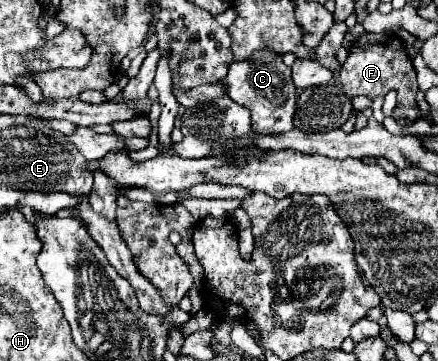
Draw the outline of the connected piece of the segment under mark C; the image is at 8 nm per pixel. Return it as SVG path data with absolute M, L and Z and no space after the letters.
M264 49L254 53L246 61L234 61L228 69L228 77L222 81L228 95L250 109L252 127L256 133L282 133L294 127L296 113L296 87L290 77L290 67L282 63L282 57Z

